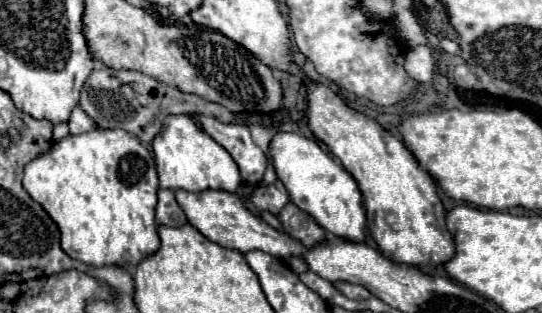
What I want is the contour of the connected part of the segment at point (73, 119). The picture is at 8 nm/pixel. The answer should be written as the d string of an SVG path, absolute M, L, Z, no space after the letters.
M75 106L73 112L71 112L71 116L69 116L69 130L73 134L81 134L81 132L91 130L93 126L95 126L95 122L79 106Z

